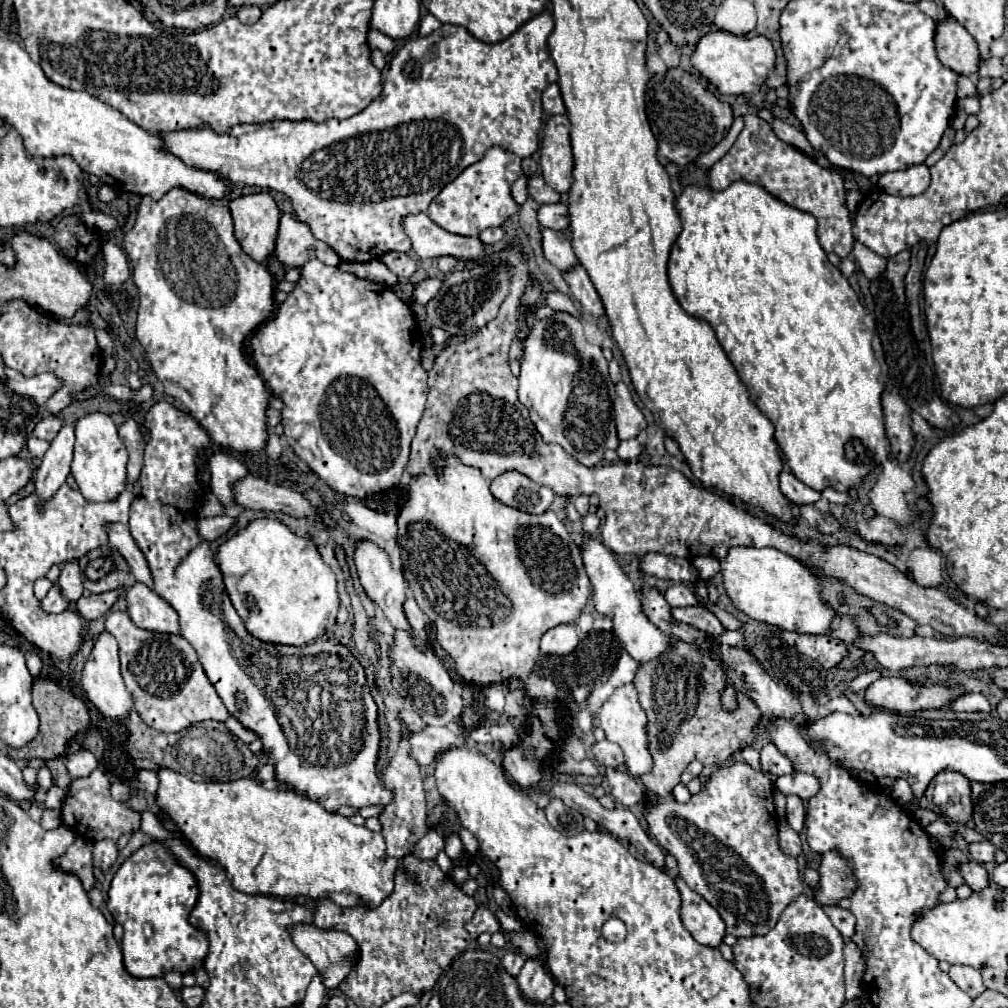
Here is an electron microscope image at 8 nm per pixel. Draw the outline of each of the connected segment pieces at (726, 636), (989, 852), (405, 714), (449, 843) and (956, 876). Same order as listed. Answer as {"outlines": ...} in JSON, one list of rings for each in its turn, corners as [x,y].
{"outlines":[[[[725,629],[721,635],[717,635],[719,637],[719,641],[721,643],[727,643],[727,645],[733,645],[733,647],[745,647],[747,649],[747,645],[745,645],[745,639],[743,639],[743,635],[739,633],[739,631],[729,631],[729,629]]],[[[983,841],[983,843],[971,843],[969,851],[971,851],[971,859],[975,859],[977,863],[989,863],[993,861],[997,847],[991,841]]],[[[401,709],[399,711],[399,721],[403,727],[409,727],[413,731],[419,731],[419,727],[423,727],[425,723],[419,719],[419,715],[415,715],[415,711],[411,709]]],[[[451,835],[447,841],[445,841],[445,853],[451,857],[451,859],[457,859],[465,853],[465,847],[459,839],[459,835]]],[[[947,849],[945,851],[943,861],[941,861],[941,867],[943,867],[943,875],[945,875],[945,879],[947,879],[947,883],[951,887],[959,887],[959,885],[965,883],[965,879],[959,873],[959,865],[963,865],[967,861],[969,861],[969,857],[961,849]]]]}

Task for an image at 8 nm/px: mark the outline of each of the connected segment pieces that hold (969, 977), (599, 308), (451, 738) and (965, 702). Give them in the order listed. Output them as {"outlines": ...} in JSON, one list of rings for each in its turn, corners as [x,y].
{"outlines":[[[[953,965],[951,971],[949,971],[949,977],[963,989],[969,993],[969,997],[979,997],[983,991],[985,991],[985,985],[983,985],[983,979],[979,975],[977,969],[973,967],[967,967],[967,965]]],[[[575,265],[573,269],[565,271],[563,273],[565,281],[569,283],[571,287],[571,293],[573,297],[583,305],[583,309],[593,315],[593,317],[605,317],[605,309],[603,309],[603,303],[589,279],[589,275],[585,273],[585,269],[581,265]]],[[[429,725],[423,727],[419,733],[409,733],[407,739],[411,743],[411,757],[421,767],[429,767],[435,763],[435,751],[443,751],[443,747],[455,747],[455,743],[463,743],[447,727]]],[[[966,694],[957,699],[947,710],[955,712],[989,712],[991,705],[983,694]]]]}

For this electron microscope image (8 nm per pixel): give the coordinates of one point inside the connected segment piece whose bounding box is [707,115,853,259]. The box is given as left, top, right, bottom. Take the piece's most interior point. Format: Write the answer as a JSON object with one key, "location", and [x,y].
{"location":[757,156]}

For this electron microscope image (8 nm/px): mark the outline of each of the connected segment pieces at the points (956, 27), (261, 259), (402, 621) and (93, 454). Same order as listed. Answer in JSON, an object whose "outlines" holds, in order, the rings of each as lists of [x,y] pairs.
{"outlines":[[[[951,15],[935,23],[935,49],[939,61],[959,75],[969,75],[979,69],[979,49],[975,39]]],[[[255,193],[229,201],[235,221],[235,237],[243,251],[257,263],[265,263],[275,251],[279,231],[279,209],[269,193]]],[[[359,539],[359,541],[355,543],[355,555],[353,555],[353,559],[355,559],[355,567],[357,567],[357,573],[359,573],[359,581],[361,581],[363,589],[365,589],[365,593],[383,609],[383,613],[387,615],[387,619],[391,621],[391,625],[393,625],[395,629],[399,629],[399,627],[409,627],[409,623],[407,623],[407,619],[405,619],[405,615],[403,615],[403,599],[405,599],[405,589],[407,589],[407,585],[405,585],[405,579],[403,579],[401,571],[393,569],[389,555],[387,555],[381,547],[377,547],[373,541]]],[[[89,413],[75,423],[75,455],[71,473],[87,501],[115,501],[127,485],[127,449],[117,435],[117,425],[105,413]]]]}

